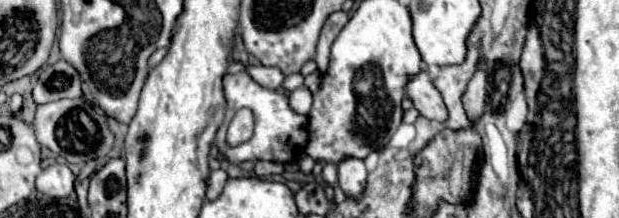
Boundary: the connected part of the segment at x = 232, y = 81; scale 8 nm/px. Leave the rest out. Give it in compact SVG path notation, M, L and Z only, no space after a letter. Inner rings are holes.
M248 73L222 77L224 83L224 99L226 99L226 113L224 121L216 131L216 147L226 157L228 163L240 165L244 161L276 161L276 163L292 163L298 153L308 145L308 115L300 115L290 107L290 99L284 91L272 91L258 85ZM242 107L248 107L254 115L254 135L240 145L240 149L230 149L224 141L228 123L232 121L234 113Z

